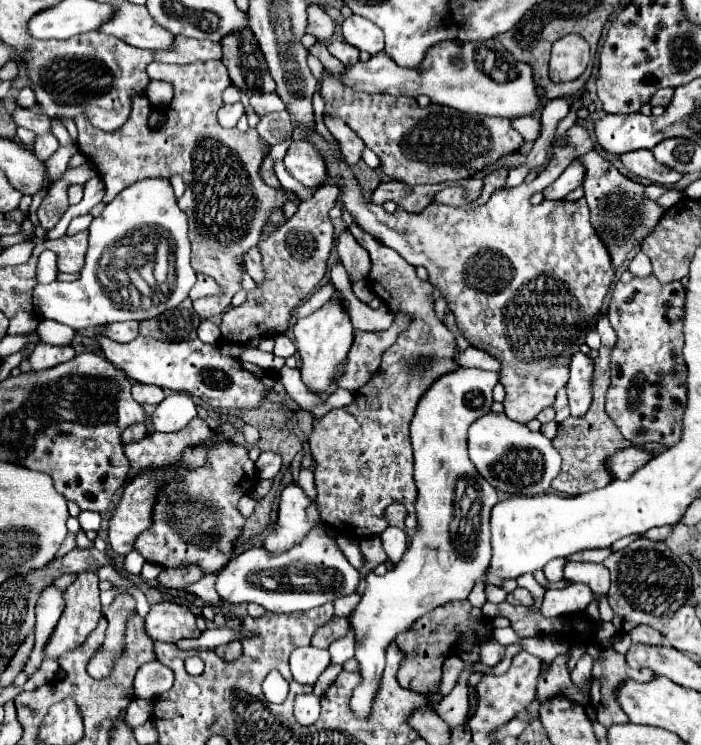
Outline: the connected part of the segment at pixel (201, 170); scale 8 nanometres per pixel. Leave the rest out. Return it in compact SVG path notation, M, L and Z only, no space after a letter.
M193 62L187 66L179 64L149 64L149 78L155 80L165 80L175 88L175 96L171 102L171 108L165 110L165 124L161 128L149 128L149 100L145 96L135 96L133 98L133 114L123 126L123 130L117 132L103 132L95 128L89 120L80 114L75 117L74 122L79 130L79 150L87 156L91 164L95 164L101 180L105 185L105 196L103 202L111 202L121 190L127 186L135 184L137 180L145 180L149 176L181 176L185 182L185 194L179 200L179 208L187 214L189 218L189 240L193 246L191 252L191 266L203 274L211 276L215 270L223 270L223 282L225 286L225 296L211 296L211 298L201 298L193 302L195 312L201 316L201 320L207 320L215 314L225 312L229 308L231 298L237 290L241 290L241 274L245 266L245 254L255 248L261 242L261 230L269 222L271 214L279 210L285 202L295 202L299 204L301 200L291 192L291 190L275 190L263 184L259 178L259 164L265 158L265 140L257 134L255 128L249 128L247 132L239 132L237 128L223 128L217 122L217 110L223 106L221 92L225 86L231 84L227 76L227 68L223 62Z

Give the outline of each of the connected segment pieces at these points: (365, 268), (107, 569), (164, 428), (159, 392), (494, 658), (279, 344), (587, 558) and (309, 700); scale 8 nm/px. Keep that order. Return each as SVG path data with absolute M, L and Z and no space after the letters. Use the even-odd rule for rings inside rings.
M343 230L339 236L337 236L337 250L339 250L339 260L341 264L345 266L349 278L351 278L351 284L355 284L357 280L365 278L369 274L369 254L367 250L351 236L349 230Z
M105 566L98 569L100 580L109 580L114 586L132 587L135 584L127 578L123 578L111 566Z
M189 394L167 396L151 416L157 432L177 432L193 418L197 418L197 406Z
M135 382L133 384L133 398L139 402L139 404L159 404L165 394L163 394L163 388L159 386L151 386L151 384L139 384Z
M485 642L481 646L481 662L493 666L493 664L499 664L505 656L505 646L499 646L497 642Z
M279 334L277 336L277 340L275 340L275 356L279 356L279 358L289 358L289 356L293 356L295 354L295 344L289 340L289 336L285 336L285 334Z
M603 548L603 550L585 550L579 554L573 554L567 560L577 560L577 562L603 562L607 556L611 554L611 548Z
M303 694L295 698L295 720L301 726L311 726L319 718L319 698L315 694Z

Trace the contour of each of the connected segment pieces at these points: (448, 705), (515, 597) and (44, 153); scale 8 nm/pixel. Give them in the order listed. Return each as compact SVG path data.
M463 672L459 678L459 684L451 690L451 694L443 696L441 702L435 706L435 712L441 716L443 722L447 722L449 728L455 728L459 724L465 724L467 712L469 712L469 698L467 698L467 678L471 672Z
M515 588L513 592L507 594L507 602L517 606L517 604L523 604L523 606L533 606L533 596L527 588Z
M43 134L43 136L37 136L33 152L41 162L45 162L55 154L57 148L59 148L59 140L53 134Z

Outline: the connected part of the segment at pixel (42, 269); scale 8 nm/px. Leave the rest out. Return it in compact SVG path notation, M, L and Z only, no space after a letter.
M45 250L39 256L39 266L37 266L37 280L39 284L53 282L57 276L57 254L51 250Z

